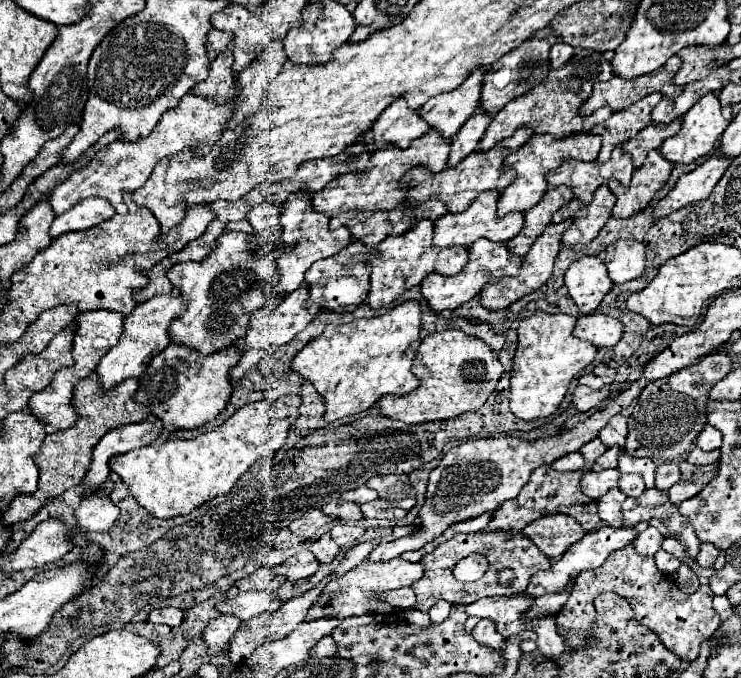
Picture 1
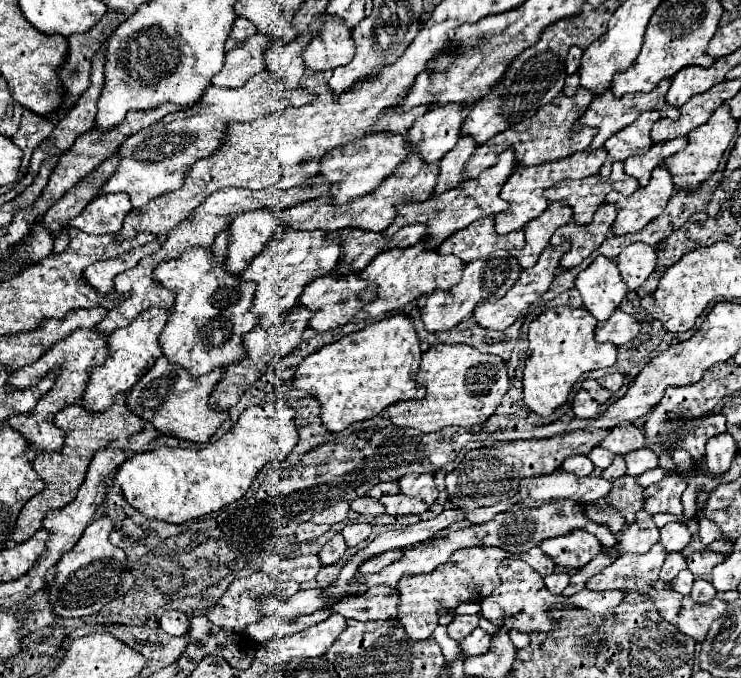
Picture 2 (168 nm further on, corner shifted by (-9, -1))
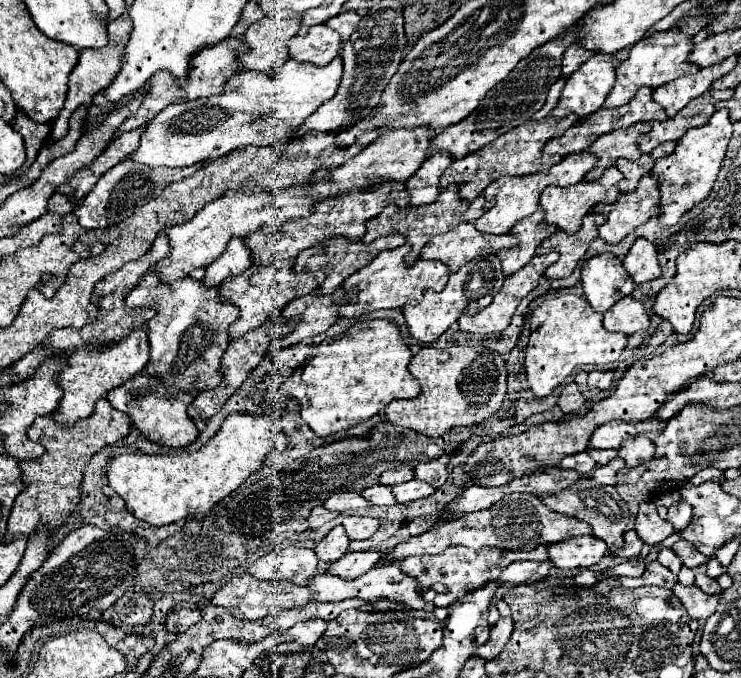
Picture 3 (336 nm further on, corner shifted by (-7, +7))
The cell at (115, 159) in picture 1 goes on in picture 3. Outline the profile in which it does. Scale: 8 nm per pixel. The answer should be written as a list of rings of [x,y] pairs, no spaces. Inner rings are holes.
[[[341,54],[327,66],[299,64],[287,60],[285,64],[265,72],[241,72],[227,82],[225,92],[193,102],[171,104],[147,122],[141,136],[139,150],[129,156],[147,166],[183,168],[201,160],[215,160],[241,146],[273,146],[285,144],[295,130],[315,112],[323,102],[335,96],[343,74]]]

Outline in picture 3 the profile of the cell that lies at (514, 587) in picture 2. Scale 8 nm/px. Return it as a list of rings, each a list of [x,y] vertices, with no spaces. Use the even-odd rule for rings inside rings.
[[[513,562],[503,570],[501,584],[505,588],[519,586],[519,584],[533,584],[537,580],[543,580],[549,574],[551,562]]]

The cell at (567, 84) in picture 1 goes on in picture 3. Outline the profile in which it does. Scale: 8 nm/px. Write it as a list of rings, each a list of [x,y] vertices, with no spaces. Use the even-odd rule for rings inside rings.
[[[545,118],[541,122],[525,122],[525,124],[509,130],[509,132],[505,132],[503,136],[495,138],[483,150],[477,150],[477,154],[469,154],[463,160],[453,160],[451,166],[443,172],[439,188],[443,192],[449,184],[457,184],[459,186],[459,198],[473,202],[487,188],[489,182],[501,178],[501,176],[527,176],[527,174],[543,172],[543,170],[547,170],[547,166],[553,166],[553,164],[563,160],[563,156],[545,156],[543,146],[551,138],[561,136],[573,124],[575,122],[571,122],[571,118],[563,118],[563,120]]]

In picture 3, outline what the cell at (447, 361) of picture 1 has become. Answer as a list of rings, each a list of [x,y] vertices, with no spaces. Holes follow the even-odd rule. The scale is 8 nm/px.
[[[449,346],[449,348],[421,348],[409,362],[409,372],[419,380],[421,384],[421,394],[413,400],[395,400],[385,408],[385,418],[395,424],[395,426],[403,426],[409,430],[415,430],[423,436],[429,438],[439,438],[445,432],[449,432],[455,426],[473,426],[479,424],[483,420],[487,420],[489,416],[493,416],[507,394],[507,368],[505,368],[505,360],[495,354],[489,352],[483,346]]]

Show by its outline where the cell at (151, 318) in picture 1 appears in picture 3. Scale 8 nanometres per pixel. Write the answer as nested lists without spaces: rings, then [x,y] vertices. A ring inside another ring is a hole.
[[[143,328],[129,334],[119,346],[107,346],[107,350],[81,350],[73,352],[69,362],[59,370],[59,386],[63,390],[63,398],[59,400],[57,410],[53,412],[55,422],[71,428],[77,418],[87,418],[95,410],[95,402],[103,398],[109,390],[125,384],[135,374],[139,374],[149,358],[147,332]]]

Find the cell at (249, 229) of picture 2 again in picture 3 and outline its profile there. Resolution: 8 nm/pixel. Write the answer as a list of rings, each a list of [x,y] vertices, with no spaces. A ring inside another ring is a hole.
[[[243,238],[231,240],[227,244],[227,250],[205,268],[205,278],[201,280],[203,286],[215,288],[223,280],[231,276],[239,276],[251,266],[251,254],[247,254],[247,248],[243,246]]]

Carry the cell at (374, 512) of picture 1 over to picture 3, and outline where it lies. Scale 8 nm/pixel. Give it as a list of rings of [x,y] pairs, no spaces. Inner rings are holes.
[[[413,478],[405,484],[393,486],[393,494],[397,496],[399,502],[411,502],[411,500],[417,500],[417,498],[425,498],[425,496],[431,496],[433,492],[435,492],[435,488],[431,488],[429,484],[419,482],[417,478]]]

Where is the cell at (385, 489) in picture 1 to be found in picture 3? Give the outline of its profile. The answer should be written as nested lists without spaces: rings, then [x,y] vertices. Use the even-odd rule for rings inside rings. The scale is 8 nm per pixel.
[[[441,456],[437,460],[431,462],[423,462],[415,466],[415,478],[433,484],[435,488],[441,488],[447,480],[447,464],[449,464],[449,456]]]

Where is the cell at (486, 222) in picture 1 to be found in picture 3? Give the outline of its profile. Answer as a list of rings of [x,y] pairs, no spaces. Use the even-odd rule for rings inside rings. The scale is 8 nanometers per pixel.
[[[463,222],[453,230],[431,238],[431,242],[421,250],[421,258],[441,260],[451,272],[457,272],[463,264],[471,262],[477,256],[497,254],[503,248],[513,248],[517,242],[519,240],[513,234],[495,238],[491,234],[475,230],[471,222]]]

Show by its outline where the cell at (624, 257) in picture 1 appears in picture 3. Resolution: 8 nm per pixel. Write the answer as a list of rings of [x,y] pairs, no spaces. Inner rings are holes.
[[[639,238],[629,254],[623,260],[623,266],[627,268],[627,272],[631,274],[635,284],[643,284],[649,280],[655,280],[661,276],[661,266],[657,260],[657,246],[651,244],[649,240]]]

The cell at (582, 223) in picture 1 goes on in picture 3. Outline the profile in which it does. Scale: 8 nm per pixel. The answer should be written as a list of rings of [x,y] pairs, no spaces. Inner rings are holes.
[[[587,214],[583,218],[583,226],[577,234],[567,236],[563,232],[551,234],[547,240],[541,242],[537,248],[537,254],[549,254],[549,252],[559,252],[559,260],[545,270],[547,278],[567,278],[571,272],[577,268],[579,260],[589,248],[589,242],[597,238],[597,228],[605,222],[603,214]]]

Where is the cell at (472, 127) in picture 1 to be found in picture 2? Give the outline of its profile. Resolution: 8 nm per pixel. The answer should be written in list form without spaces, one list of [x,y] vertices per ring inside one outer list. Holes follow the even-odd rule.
[[[463,136],[461,142],[449,154],[445,154],[445,158],[441,158],[441,162],[439,162],[441,176],[435,186],[435,192],[445,192],[463,180],[465,164],[473,156],[475,150],[477,150],[475,140],[469,136]]]

